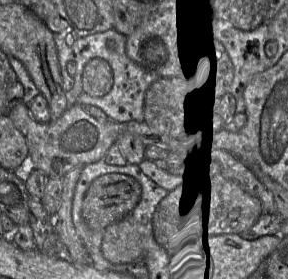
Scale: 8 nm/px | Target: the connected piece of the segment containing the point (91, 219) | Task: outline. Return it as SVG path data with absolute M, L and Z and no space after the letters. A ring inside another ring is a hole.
M107 173L90 184L82 202L82 217L91 229L105 229L131 214L140 198L141 185L135 177Z

